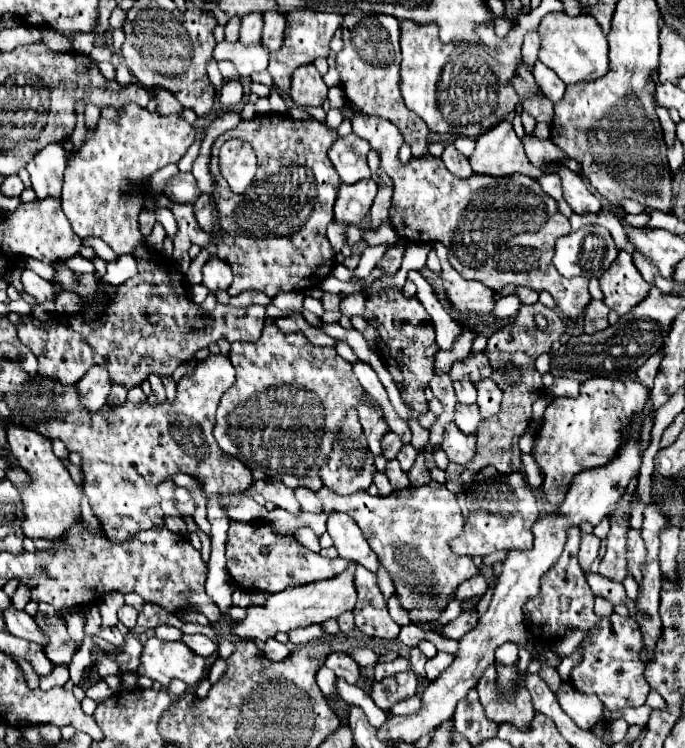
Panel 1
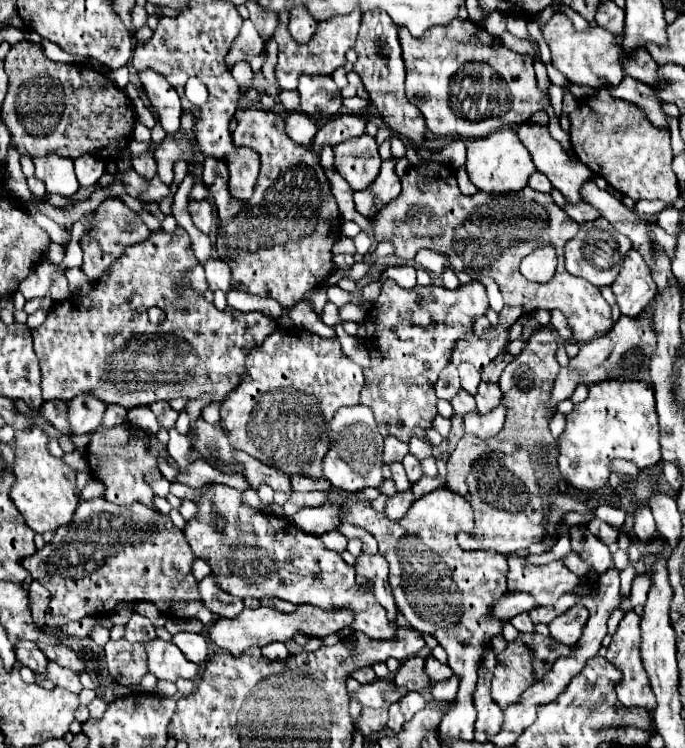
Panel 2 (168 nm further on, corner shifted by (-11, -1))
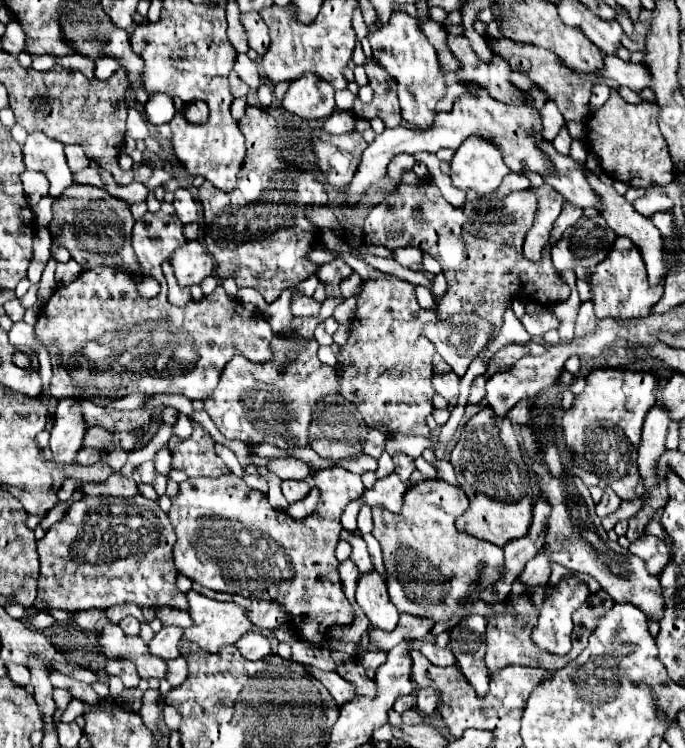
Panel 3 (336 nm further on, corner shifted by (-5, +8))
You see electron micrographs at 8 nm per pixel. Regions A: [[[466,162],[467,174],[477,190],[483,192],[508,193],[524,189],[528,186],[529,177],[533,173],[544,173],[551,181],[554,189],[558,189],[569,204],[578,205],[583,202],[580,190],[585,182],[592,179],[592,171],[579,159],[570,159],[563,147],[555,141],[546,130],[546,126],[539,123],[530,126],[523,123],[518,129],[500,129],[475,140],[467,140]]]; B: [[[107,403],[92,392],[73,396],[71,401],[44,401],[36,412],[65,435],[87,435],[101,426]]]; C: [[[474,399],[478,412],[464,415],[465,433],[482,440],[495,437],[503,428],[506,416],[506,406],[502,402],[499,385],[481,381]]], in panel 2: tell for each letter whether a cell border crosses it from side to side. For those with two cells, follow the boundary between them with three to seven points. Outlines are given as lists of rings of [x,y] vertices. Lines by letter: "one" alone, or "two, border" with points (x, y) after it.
A: two, border (516, 130), (516, 135), (530, 153), (531, 159), (538, 171)
B: two, border (68, 402), (67, 422), (72, 433)
C: two, border (501, 401), (489, 412), (477, 412)

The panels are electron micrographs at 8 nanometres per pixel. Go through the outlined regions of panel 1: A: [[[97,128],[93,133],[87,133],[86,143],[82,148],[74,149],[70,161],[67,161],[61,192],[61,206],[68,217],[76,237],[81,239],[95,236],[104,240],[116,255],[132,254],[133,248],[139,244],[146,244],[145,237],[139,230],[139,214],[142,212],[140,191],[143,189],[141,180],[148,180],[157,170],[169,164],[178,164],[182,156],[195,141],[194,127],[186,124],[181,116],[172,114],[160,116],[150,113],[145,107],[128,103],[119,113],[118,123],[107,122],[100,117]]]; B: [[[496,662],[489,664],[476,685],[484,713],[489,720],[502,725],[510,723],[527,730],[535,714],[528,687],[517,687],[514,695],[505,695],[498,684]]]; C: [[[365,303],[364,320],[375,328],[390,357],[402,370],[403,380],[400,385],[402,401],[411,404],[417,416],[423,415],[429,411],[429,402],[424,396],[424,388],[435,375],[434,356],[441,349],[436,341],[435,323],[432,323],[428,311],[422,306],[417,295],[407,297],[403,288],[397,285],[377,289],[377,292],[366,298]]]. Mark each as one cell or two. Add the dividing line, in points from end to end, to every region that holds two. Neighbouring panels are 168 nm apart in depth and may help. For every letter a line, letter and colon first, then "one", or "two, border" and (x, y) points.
A: one
B: one
C: one

